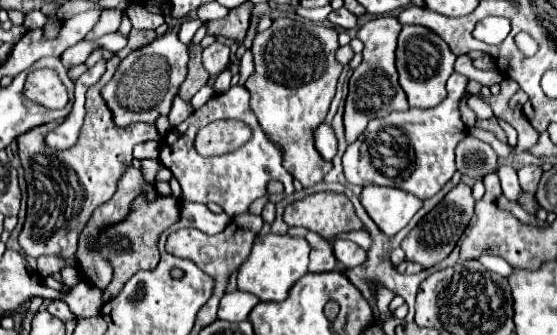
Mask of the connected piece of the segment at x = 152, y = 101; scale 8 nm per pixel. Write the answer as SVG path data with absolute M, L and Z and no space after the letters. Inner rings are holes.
M174 32L154 38L146 46L132 50L118 66L112 80L102 88L102 98L106 100L114 122L124 128L136 122L156 124L160 116L168 116L172 100L178 96L182 82L188 76L188 46L178 40Z

